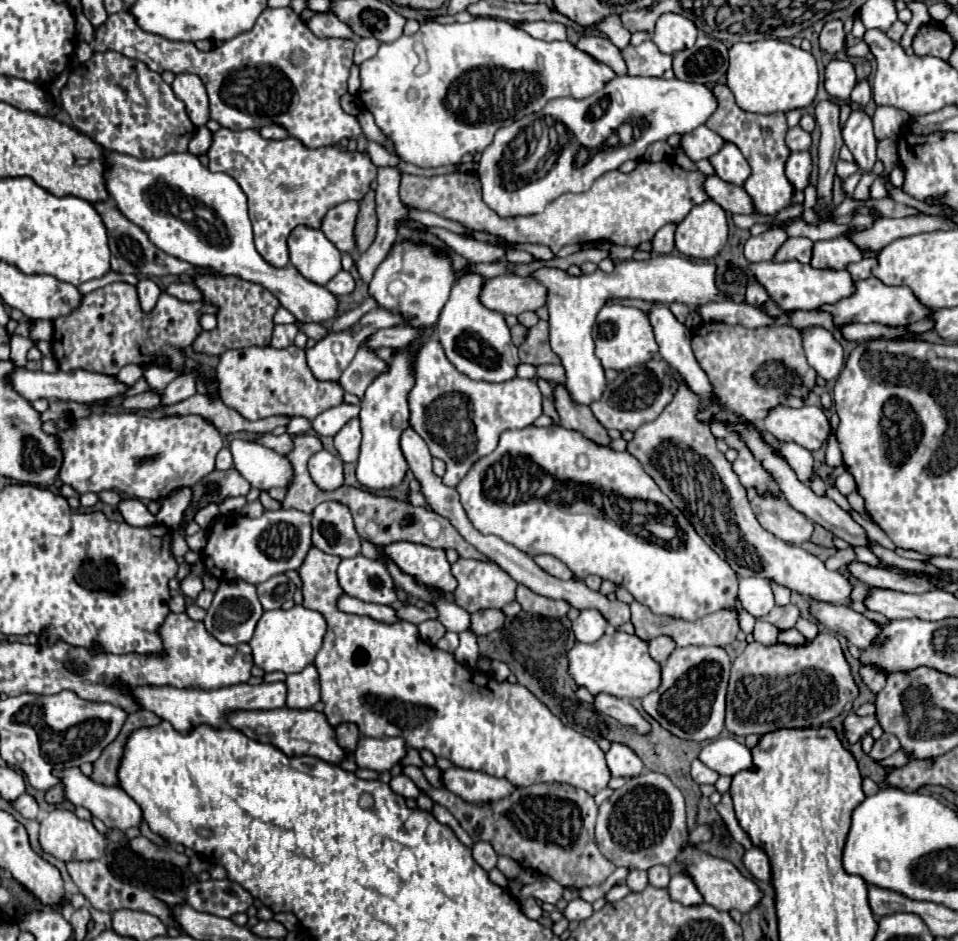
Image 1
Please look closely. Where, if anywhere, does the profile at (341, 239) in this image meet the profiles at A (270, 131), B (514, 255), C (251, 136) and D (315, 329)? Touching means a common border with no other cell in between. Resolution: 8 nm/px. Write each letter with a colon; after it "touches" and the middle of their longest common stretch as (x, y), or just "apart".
A: apart
B: apart
C: touches (335, 207)
D: apart

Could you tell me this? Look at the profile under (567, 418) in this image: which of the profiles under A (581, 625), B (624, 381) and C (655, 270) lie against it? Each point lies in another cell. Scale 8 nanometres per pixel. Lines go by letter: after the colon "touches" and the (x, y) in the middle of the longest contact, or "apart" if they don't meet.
A: apart
B: touches (597, 419)
C: touches (573, 399)

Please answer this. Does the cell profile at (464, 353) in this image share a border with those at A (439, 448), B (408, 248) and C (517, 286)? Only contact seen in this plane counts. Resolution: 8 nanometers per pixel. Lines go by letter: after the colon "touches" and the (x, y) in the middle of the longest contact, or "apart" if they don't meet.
A: touches (463, 372)
B: touches (438, 320)
C: touches (485, 304)

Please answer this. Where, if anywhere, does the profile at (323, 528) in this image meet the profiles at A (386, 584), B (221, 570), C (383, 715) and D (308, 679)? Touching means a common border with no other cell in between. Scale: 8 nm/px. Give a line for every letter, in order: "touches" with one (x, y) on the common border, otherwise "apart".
A: touches (351, 557)
B: touches (311, 528)
C: touches (327, 552)
D: apart

